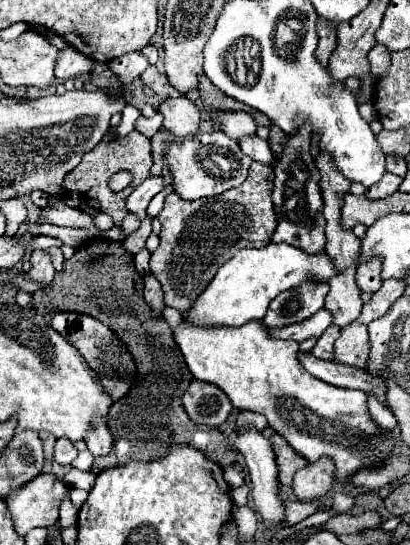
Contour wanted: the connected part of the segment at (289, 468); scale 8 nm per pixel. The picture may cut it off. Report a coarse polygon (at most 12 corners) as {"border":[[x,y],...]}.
{"border":[[271,430],[263,434],[271,440],[277,456],[279,482],[291,486],[293,474],[307,464],[289,442]]}

